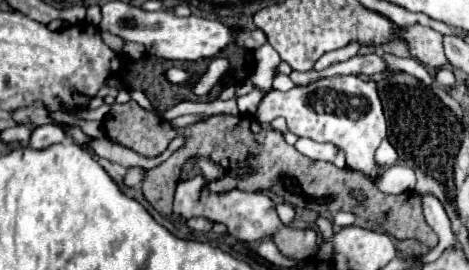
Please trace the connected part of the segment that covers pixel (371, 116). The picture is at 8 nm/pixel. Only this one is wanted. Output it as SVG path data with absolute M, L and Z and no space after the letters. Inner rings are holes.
M332 76L306 86L296 86L288 92L270 90L260 100L254 116L258 122L272 122L282 116L292 134L340 146L346 156L346 168L364 174L372 182L378 182L382 176L382 166L376 166L374 154L388 134L388 120L374 80L362 80L360 76ZM314 104L324 104L324 110L316 110Z

